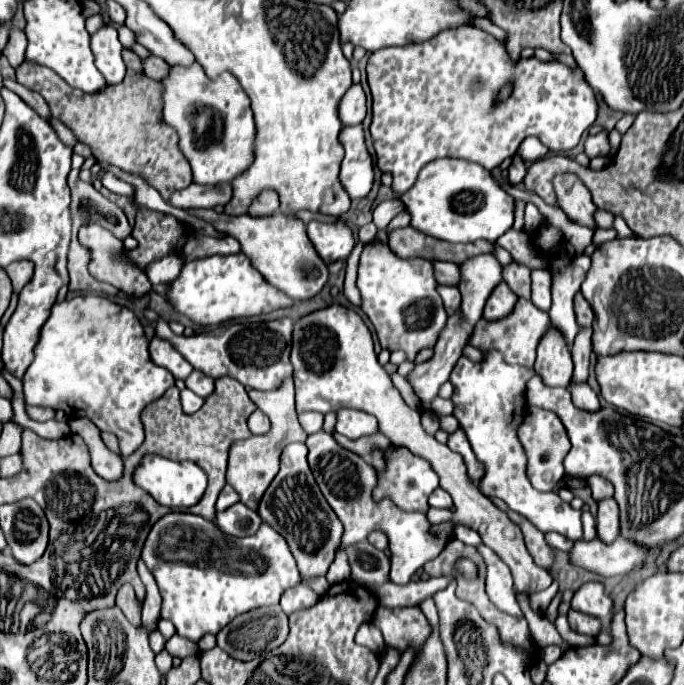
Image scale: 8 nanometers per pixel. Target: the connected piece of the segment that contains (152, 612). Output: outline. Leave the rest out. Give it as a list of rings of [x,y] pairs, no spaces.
[[[138,562],[138,574],[146,586],[146,598],[144,598],[141,620],[142,625],[145,626],[150,632],[156,630],[157,621],[160,617],[162,597],[158,592],[158,586],[154,582],[154,576],[150,574],[150,570],[144,566],[144,562]]]

